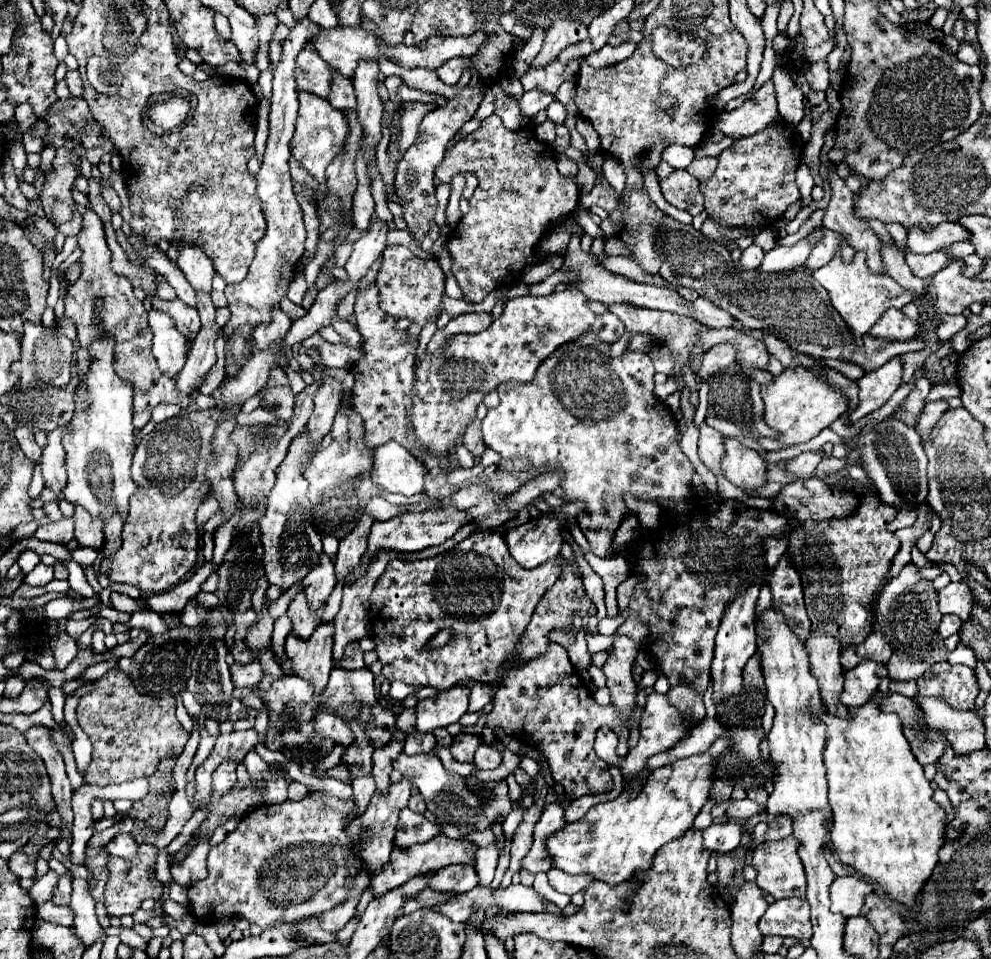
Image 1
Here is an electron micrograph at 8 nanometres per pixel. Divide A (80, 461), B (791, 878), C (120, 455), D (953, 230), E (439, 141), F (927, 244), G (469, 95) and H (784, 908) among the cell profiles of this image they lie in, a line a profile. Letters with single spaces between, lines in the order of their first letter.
A C
B
D F
E G
H

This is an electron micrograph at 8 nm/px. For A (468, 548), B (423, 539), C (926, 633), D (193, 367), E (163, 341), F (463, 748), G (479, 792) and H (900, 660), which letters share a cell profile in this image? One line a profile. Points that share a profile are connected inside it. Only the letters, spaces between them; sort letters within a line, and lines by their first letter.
A
B
C H
D
E
F
G

